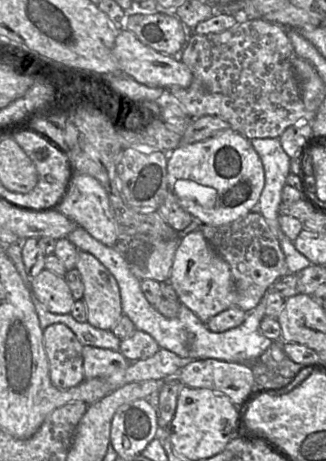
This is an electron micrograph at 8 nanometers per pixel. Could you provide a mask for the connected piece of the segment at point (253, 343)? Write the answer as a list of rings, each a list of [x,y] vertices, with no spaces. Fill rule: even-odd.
[[[76,227],[66,238],[74,244],[77,250],[90,253],[108,269],[117,281],[123,314],[133,322],[137,330],[151,335],[161,349],[169,350],[183,359],[216,359],[225,362],[252,364],[273,343],[271,339],[259,331],[260,321],[265,316],[267,292],[275,291],[273,286],[266,291],[254,309],[245,312],[245,320],[241,325],[221,333],[215,333],[210,331],[195,313],[181,303],[176,318],[164,317],[147,301],[141,290],[141,280],[132,274],[127,261],[115,247],[102,244],[81,227]]]

